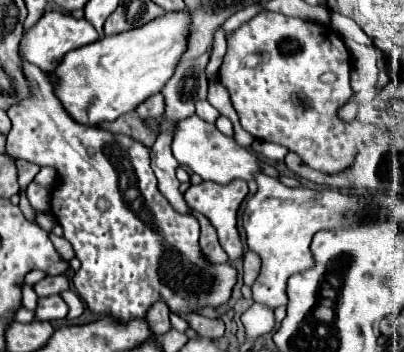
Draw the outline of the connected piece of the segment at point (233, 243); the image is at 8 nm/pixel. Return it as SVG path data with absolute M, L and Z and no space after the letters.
M233 180L233 182L229 182L229 186L221 186L221 184L215 184L215 182L201 182L199 186L191 186L185 192L187 206L191 210L197 210L203 216L207 216L209 222L215 226L215 230L219 234L219 242L229 256L229 262L239 260L245 252L245 244L243 244L243 240L239 236L239 230L237 230L237 212L239 212L241 202L245 200L247 192L249 192L249 188L247 188L245 180Z

